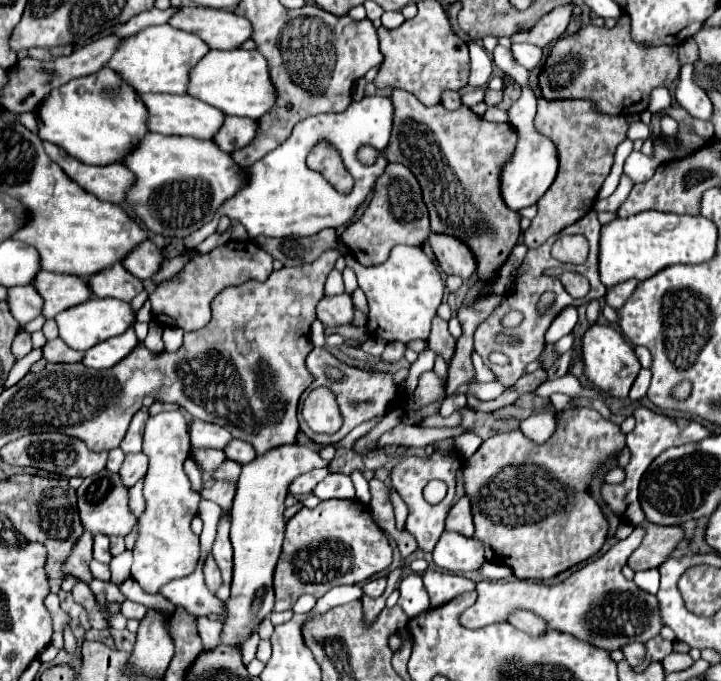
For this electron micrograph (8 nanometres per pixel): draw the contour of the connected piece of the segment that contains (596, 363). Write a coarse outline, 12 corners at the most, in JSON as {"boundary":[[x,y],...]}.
{"boundary":[[613,326],[583,338],[587,380],[625,398],[641,364]]}

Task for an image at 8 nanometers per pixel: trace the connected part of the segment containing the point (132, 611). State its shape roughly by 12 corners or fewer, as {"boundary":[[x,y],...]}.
{"boundary":[[125,598],[121,612],[125,618],[141,620],[147,606]]}

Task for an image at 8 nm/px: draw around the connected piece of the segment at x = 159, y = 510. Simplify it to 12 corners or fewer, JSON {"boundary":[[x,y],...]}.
{"boundary":[[181,412],[151,416],[131,576],[147,594],[191,574],[203,500]]}

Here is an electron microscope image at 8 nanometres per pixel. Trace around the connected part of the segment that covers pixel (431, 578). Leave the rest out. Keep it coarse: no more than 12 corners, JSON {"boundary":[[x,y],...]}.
{"boundary":[[423,572],[431,606],[441,606],[475,582],[449,572]]}

